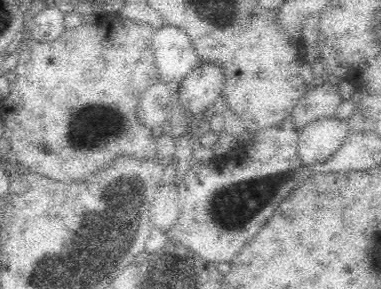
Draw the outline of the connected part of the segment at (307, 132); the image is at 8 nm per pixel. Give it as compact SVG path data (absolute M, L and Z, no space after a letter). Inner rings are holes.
M334 115L309 123L300 130L296 142L296 152L303 165L313 165L327 161L339 147L349 132L348 122Z

